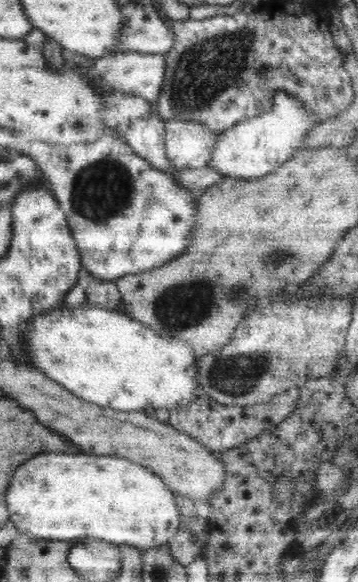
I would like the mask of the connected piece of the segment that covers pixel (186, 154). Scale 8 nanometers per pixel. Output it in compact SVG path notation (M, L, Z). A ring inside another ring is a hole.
M167 120L164 132L165 156L177 167L195 169L206 166L211 162L212 150L216 143L217 134L213 134L204 122L195 120Z

